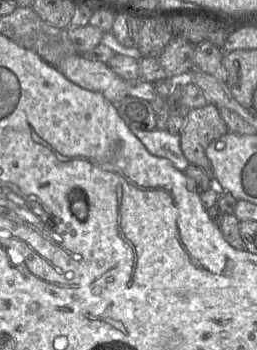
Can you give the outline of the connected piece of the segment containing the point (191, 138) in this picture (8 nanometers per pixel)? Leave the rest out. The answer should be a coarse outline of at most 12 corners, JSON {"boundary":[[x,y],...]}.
{"boundary":[[212,103],[185,112],[180,147],[211,174],[209,144],[228,131]]}

